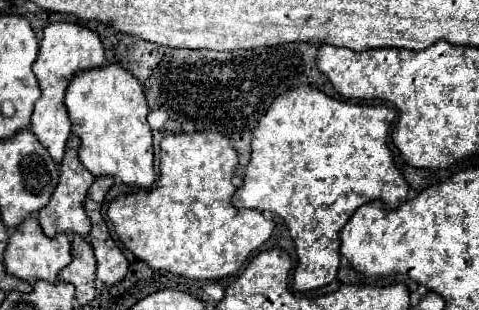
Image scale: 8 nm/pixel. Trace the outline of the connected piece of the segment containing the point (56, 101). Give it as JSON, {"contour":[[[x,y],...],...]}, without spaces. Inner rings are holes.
{"contour":[[[54,22],[44,28],[44,36],[38,48],[38,58],[32,66],[38,84],[40,84],[41,96],[36,100],[34,114],[32,114],[32,124],[30,130],[36,134],[36,138],[42,142],[42,146],[50,152],[50,156],[60,162],[64,156],[64,146],[70,136],[70,118],[64,106],[64,92],[66,86],[70,84],[70,78],[78,70],[88,70],[102,66],[106,62],[104,58],[104,48],[100,42],[100,36],[92,32],[90,28],[84,28],[74,22]]]}

